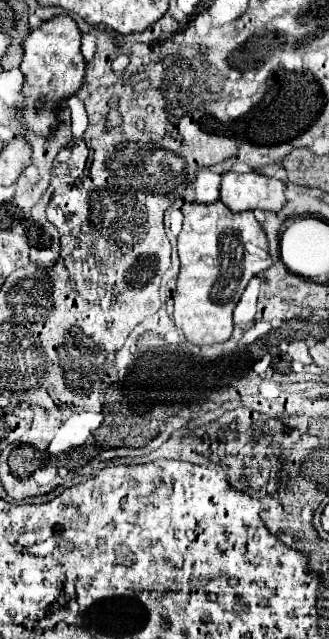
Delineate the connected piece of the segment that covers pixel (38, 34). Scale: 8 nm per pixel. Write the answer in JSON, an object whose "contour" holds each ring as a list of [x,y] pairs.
{"contour":[[[56,16],[42,22],[40,28],[32,30],[24,40],[24,60],[20,70],[24,72],[24,102],[26,108],[20,110],[24,124],[40,136],[48,136],[56,126],[54,110],[62,98],[68,98],[78,92],[86,74],[86,60],[80,52],[82,32],[70,16]]]}

